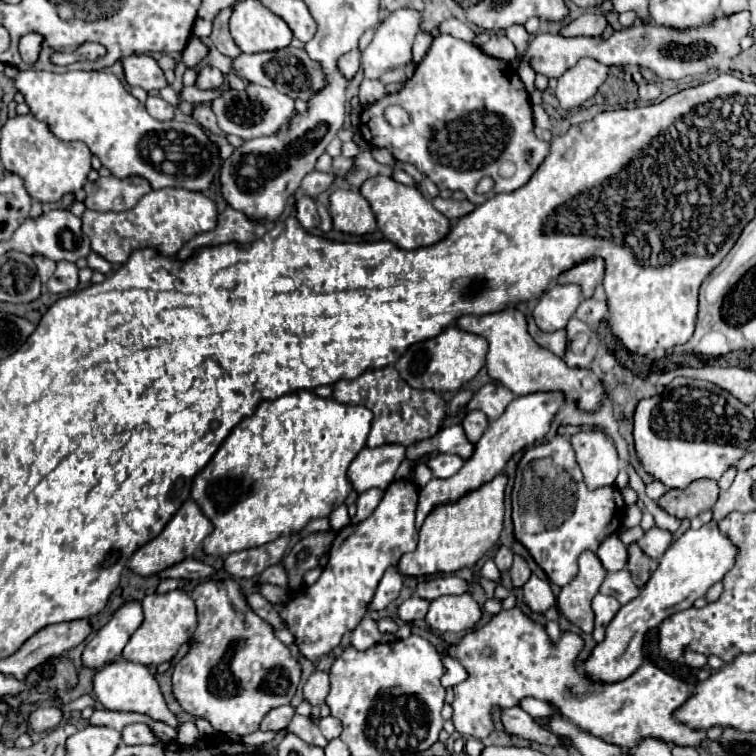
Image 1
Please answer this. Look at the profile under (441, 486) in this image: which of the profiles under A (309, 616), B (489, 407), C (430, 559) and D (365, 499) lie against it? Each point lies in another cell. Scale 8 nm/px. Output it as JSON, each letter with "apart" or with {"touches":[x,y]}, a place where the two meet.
{"A":{"touches":[415,510]},"B":{"touches":[504,410]},"C":{"touches":[457,500]},"D":"apart"}

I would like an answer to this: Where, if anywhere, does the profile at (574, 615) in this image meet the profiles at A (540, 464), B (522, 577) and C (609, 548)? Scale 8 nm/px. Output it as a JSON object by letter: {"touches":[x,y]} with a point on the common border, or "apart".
{"A":{"touches":[577,566]},"B":"apart","C":{"touches":[600,562]}}

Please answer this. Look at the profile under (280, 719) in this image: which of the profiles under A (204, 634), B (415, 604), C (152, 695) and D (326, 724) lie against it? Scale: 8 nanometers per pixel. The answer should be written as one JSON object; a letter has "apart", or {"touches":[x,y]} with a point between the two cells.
{"A":{"touches":[268,712]},"B":"apart","C":"apart","D":"apart"}

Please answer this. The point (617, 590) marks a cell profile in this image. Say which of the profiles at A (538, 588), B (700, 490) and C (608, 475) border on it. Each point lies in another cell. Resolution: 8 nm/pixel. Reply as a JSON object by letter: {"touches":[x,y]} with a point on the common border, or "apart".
{"A":"apart","B":"apart","C":"apart"}

